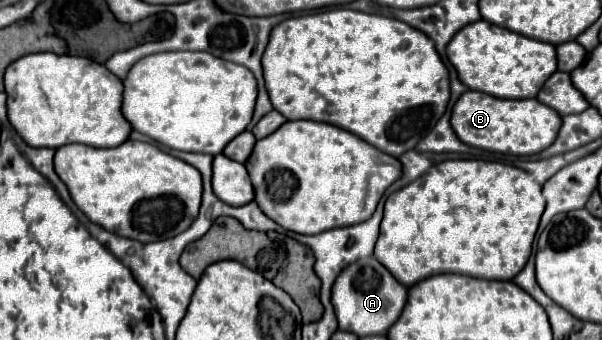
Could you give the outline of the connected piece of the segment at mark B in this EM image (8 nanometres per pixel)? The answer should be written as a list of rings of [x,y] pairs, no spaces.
[[[481,91],[463,93],[451,115],[451,127],[463,143],[511,155],[541,153],[551,145],[551,141],[555,141],[561,125],[561,115],[537,99],[495,99]]]

